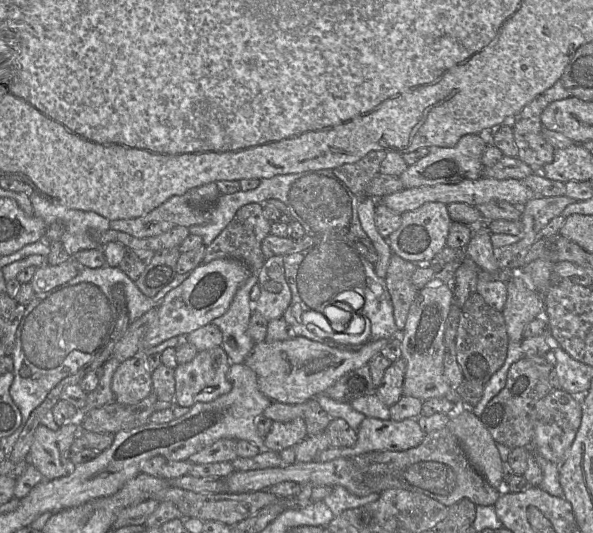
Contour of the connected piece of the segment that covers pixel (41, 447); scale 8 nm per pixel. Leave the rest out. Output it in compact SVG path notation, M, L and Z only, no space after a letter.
M78 421L60 426L56 431L40 424L34 433L27 463L34 465L43 475L44 480L53 480L67 476L75 466L71 459L71 445L79 433L80 426Z

